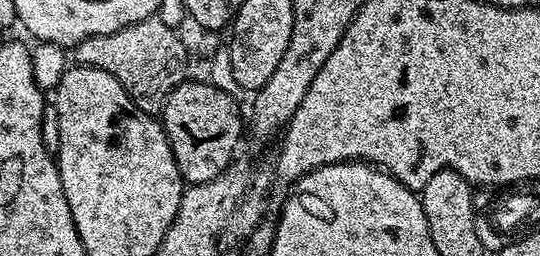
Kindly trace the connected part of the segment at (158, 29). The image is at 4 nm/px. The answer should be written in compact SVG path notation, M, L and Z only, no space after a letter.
M149 16L143 22L135 22L115 34L89 36L72 49L78 65L83 68L103 70L123 86L125 93L138 112L154 118L160 117L167 98L175 86L186 80L187 54L178 36L178 29L161 21L159 16Z

